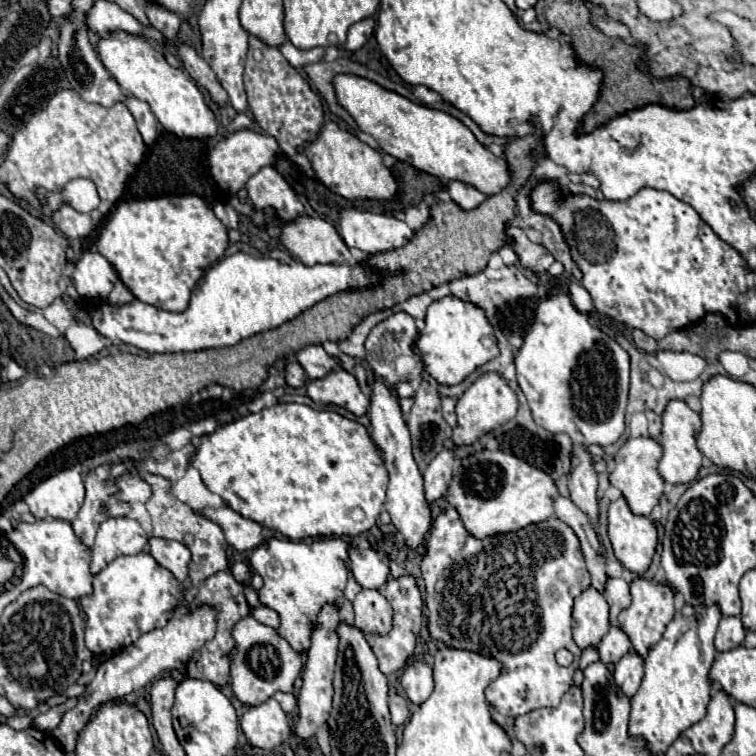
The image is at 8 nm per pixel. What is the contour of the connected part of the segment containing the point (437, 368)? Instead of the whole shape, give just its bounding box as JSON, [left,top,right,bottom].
[413,296,499,384]

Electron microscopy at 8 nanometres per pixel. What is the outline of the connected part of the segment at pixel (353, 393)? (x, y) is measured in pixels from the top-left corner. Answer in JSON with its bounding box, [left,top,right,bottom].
[307,368,369,416]

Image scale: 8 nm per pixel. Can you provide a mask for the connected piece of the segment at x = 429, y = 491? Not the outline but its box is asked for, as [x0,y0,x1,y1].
[423,448,453,504]

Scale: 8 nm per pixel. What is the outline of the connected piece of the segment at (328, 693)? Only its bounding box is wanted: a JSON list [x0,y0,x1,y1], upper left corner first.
[295,604,341,740]

